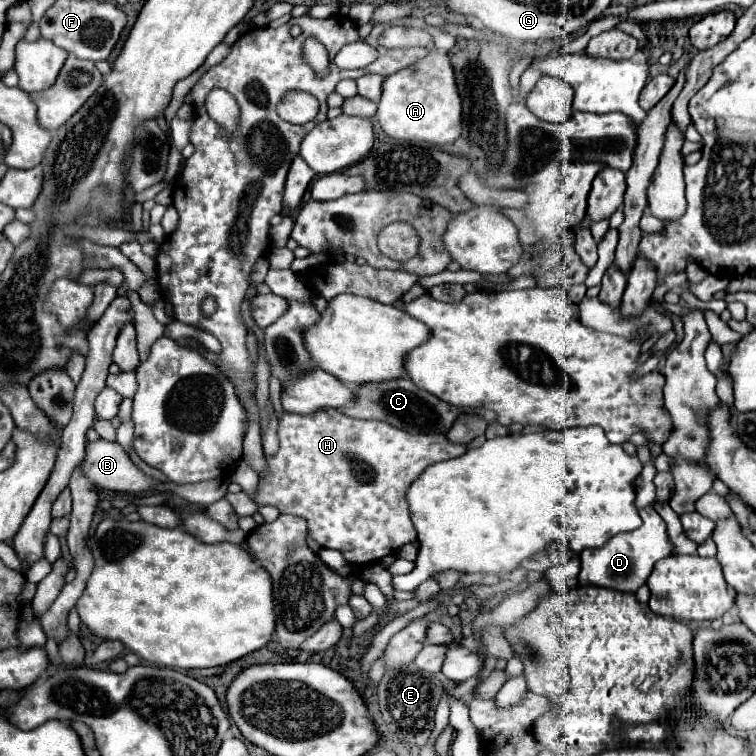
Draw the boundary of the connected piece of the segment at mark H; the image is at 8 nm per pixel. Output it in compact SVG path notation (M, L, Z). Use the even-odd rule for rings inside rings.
M323 409L317 411L313 415L297 415L297 413L283 413L281 421L279 421L279 451L273 457L267 457L269 463L269 473L259 481L259 491L257 491L257 503L259 505L273 505L277 507L281 513L291 513L297 517L303 517L309 523L309 537L319 545L319 547L327 547L327 549L337 549L343 553L343 557L351 563L351 565L365 565L365 563L373 563L379 561L385 555L397 553L403 545L413 543L417 539L415 527L411 525L411 517L409 517L409 509L407 509L407 489L409 485L431 465L443 459L453 459L465 453L465 445L453 445L445 435L413 435L407 433L403 429L395 429L393 425L387 425L383 421L361 421L361 419L353 419L347 417L343 413L339 413L337 409Z

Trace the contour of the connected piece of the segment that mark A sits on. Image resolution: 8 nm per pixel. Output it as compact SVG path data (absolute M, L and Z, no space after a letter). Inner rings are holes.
M431 49L427 57L415 65L385 77L377 103L377 121L391 139L429 141L435 145L453 143L461 135L461 99L449 57Z

